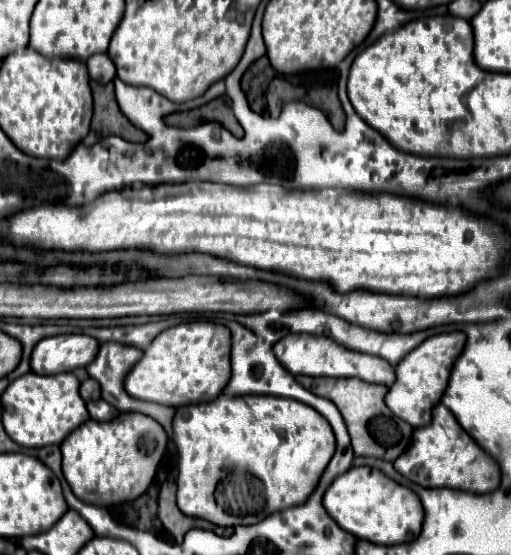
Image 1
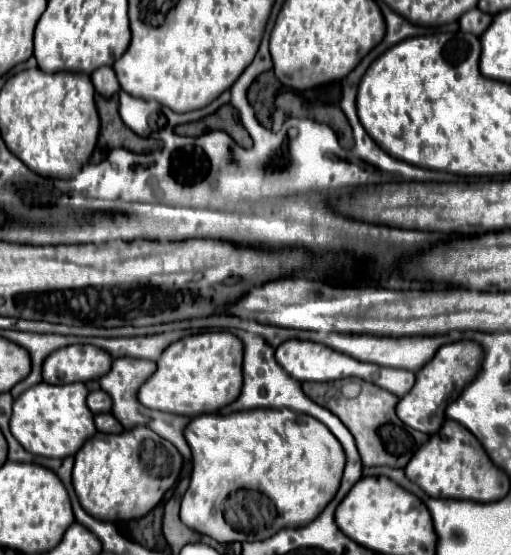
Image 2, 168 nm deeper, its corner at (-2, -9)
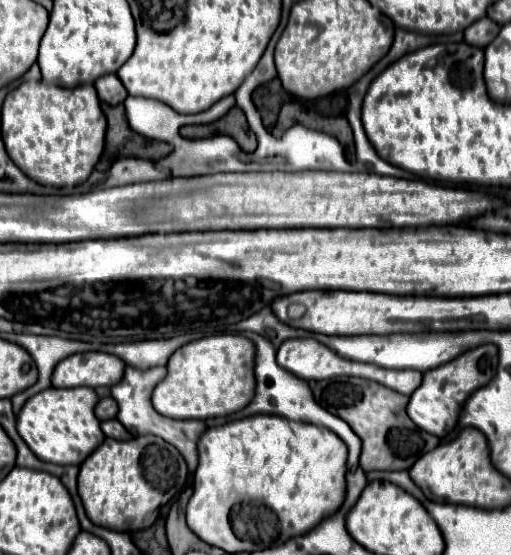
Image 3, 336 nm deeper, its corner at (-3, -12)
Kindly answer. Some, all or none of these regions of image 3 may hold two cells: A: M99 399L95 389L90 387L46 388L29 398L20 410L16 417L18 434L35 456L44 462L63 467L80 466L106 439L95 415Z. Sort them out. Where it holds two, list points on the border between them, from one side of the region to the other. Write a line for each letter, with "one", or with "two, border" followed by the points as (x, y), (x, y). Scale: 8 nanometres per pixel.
A: one

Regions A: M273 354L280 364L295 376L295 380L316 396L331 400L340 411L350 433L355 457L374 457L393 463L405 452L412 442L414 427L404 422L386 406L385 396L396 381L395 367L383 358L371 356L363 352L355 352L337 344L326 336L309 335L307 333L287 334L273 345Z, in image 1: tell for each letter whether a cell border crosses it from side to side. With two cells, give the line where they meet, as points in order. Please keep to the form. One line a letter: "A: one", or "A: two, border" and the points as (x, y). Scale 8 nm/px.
A: two, border (295, 377), (298, 374), (331, 378), (354, 376), (368, 382), (382, 383), (388, 386)

